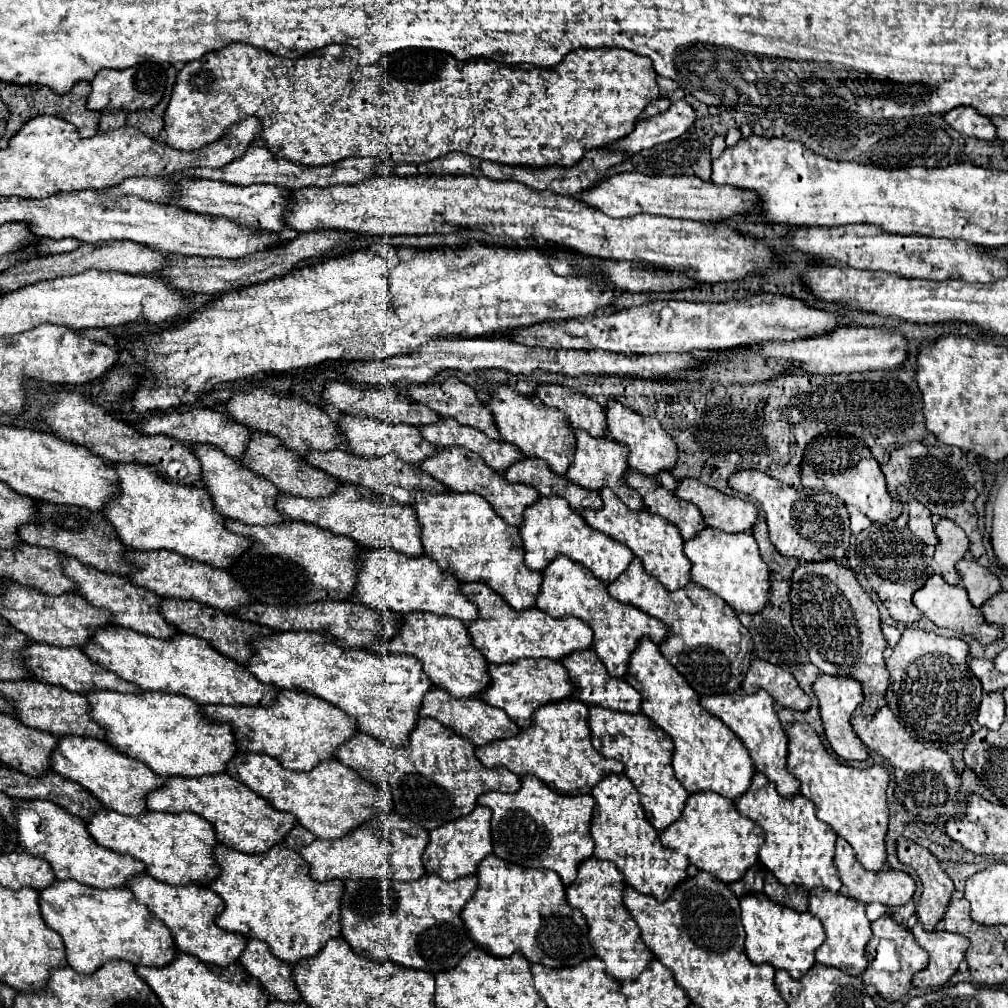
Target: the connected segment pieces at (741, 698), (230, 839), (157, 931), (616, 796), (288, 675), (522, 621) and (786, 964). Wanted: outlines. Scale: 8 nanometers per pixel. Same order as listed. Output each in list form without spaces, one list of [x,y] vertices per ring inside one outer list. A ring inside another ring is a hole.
[[[731,693],[731,695],[711,695],[701,697],[701,707],[719,717],[727,727],[733,729],[733,733],[743,741],[743,745],[749,749],[757,771],[761,771],[769,781],[777,785],[777,791],[783,797],[793,797],[799,793],[799,781],[787,771],[787,735],[779,723],[779,717],[773,709],[773,697],[769,693]]]
[[[211,775],[211,777],[167,777],[165,785],[157,791],[147,795],[147,807],[151,811],[163,811],[163,813],[197,813],[203,819],[207,819],[215,831],[217,839],[241,853],[259,855],[269,851],[275,843],[283,841],[291,829],[297,825],[297,819],[291,817],[291,813],[277,811],[271,803],[263,801],[257,793],[247,789],[241,781],[233,779],[231,775]]]
[[[55,881],[51,887],[39,891],[41,899],[41,913],[45,923],[61,935],[69,967],[81,975],[95,973],[103,963],[111,959],[123,959],[131,965],[149,965],[149,967],[165,967],[177,957],[177,947],[171,937],[171,931],[143,905],[137,903],[135,895],[129,889],[91,889],[79,885],[75,881]]]
[[[609,775],[599,781],[591,795],[595,797],[595,815],[591,821],[591,835],[595,841],[595,857],[613,861],[625,875],[627,883],[639,893],[651,895],[657,901],[667,901],[675,887],[687,879],[689,859],[671,849],[665,849],[659,841],[659,833],[647,821],[639,803],[639,791],[625,775]]]
[[[275,633],[253,641],[253,657],[245,665],[259,681],[279,689],[305,691],[329,701],[351,715],[359,731],[385,739],[395,747],[405,747],[419,719],[423,695],[433,687],[425,677],[421,661],[411,655],[375,653],[367,649],[343,649],[331,641],[329,633]]]
[[[463,583],[461,591],[477,605],[479,617],[469,623],[469,633],[473,645],[485,655],[489,663],[511,663],[525,657],[531,659],[551,659],[561,661],[575,651],[585,651],[593,647],[593,631],[587,623],[575,617],[561,617],[553,619],[541,609],[527,609],[517,611],[509,607],[493,589],[483,583]]]
[[[763,893],[741,897],[741,921],[747,931],[745,953],[751,963],[769,963],[775,969],[787,971],[793,979],[801,979],[815,965],[815,951],[825,941],[823,925],[811,913],[797,913],[775,905]]]

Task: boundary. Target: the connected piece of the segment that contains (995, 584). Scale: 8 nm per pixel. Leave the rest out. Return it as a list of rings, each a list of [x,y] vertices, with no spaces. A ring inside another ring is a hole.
[[[961,559],[957,565],[963,587],[969,593],[969,601],[975,607],[981,607],[989,597],[997,595],[1001,591],[1001,581],[995,573],[991,573],[987,567],[979,565],[975,559]]]

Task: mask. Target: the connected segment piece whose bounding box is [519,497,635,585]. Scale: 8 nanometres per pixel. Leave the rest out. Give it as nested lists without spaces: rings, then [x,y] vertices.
[[[541,497],[535,505],[531,505],[525,511],[525,521],[519,531],[525,547],[525,565],[531,571],[543,571],[557,555],[565,555],[571,561],[591,569],[599,581],[609,585],[627,569],[627,565],[635,557],[627,545],[593,531],[585,523],[585,519],[577,511],[573,511],[569,503],[561,497]]]

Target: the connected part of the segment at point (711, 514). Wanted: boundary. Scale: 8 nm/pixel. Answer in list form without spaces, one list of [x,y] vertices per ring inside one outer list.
[[[681,481],[675,495],[697,505],[705,523],[725,533],[751,531],[757,521],[757,507],[753,503],[723,495],[701,481]]]

